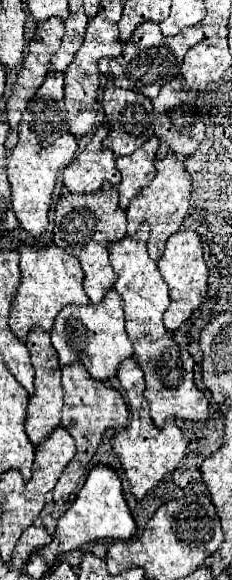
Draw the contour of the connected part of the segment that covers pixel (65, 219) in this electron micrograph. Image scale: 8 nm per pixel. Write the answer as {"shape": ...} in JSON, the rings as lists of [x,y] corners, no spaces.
{"shape":[[[103,184],[99,192],[91,194],[71,194],[63,192],[55,204],[55,218],[53,218],[53,240],[57,246],[65,248],[71,256],[79,258],[83,272],[85,272],[85,292],[93,304],[105,298],[107,290],[115,282],[115,272],[109,264],[109,250],[107,242],[121,240],[127,234],[127,218],[125,212],[119,208],[117,190],[113,184]]]}

